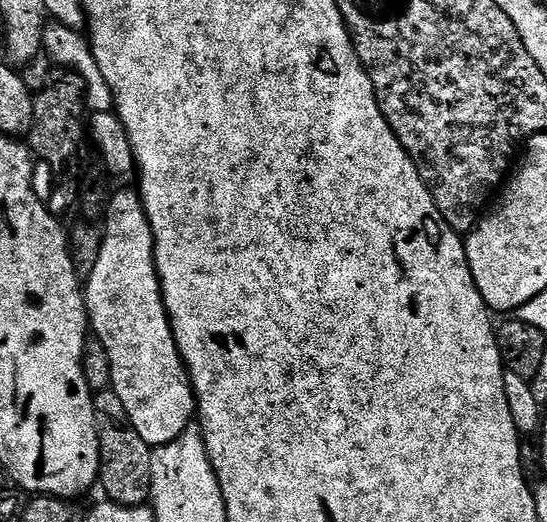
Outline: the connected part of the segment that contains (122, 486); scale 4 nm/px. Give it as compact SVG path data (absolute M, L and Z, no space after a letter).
M113 389L99 390L92 402L100 448L99 488L104 488L108 496L105 498L111 504L143 506L152 495L152 449L146 439L134 431L134 423L130 423L130 415L126 415L126 406Z

